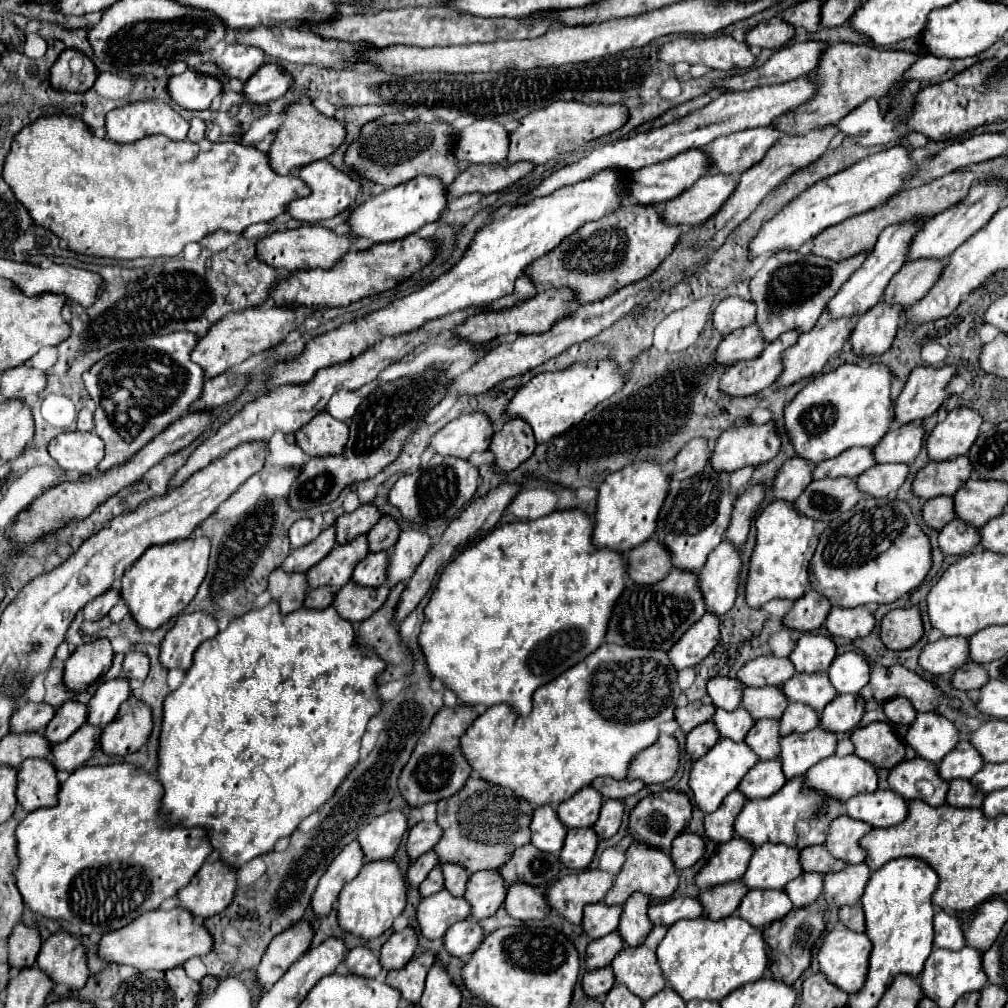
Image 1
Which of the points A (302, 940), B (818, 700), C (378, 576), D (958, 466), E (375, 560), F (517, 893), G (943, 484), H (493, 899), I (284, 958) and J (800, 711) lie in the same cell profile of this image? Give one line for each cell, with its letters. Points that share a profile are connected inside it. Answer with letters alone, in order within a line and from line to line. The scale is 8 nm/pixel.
A I
B
C E
D G
F
H
J

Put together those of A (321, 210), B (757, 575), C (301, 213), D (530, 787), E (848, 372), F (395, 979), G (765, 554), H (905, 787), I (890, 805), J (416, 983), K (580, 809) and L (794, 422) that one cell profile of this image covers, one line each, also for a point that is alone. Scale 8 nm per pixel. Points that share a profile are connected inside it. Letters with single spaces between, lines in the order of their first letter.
A C
B G
D
E L
F J
H
I
K

